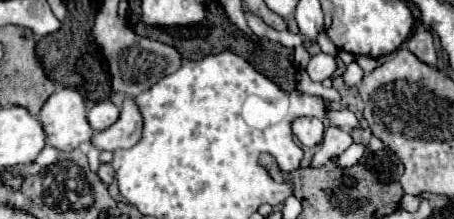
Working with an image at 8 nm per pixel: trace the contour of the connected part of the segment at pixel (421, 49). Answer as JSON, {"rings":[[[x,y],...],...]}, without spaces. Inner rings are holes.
{"rings":[[[417,30],[409,40],[407,40],[407,50],[413,52],[421,62],[435,66],[437,56],[435,56],[435,46],[433,46],[433,34],[431,30]]]}

